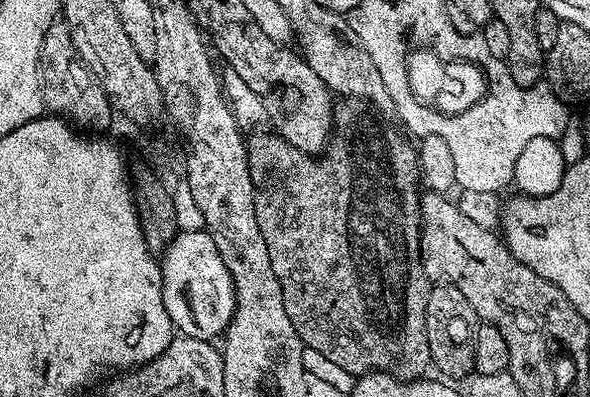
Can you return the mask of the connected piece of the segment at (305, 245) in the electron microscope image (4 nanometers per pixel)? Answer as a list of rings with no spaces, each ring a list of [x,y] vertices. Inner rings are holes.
[[[342,103],[335,108],[332,134],[321,157],[296,149],[292,143],[288,143],[273,131],[255,132],[247,140],[246,154],[254,187],[256,223],[260,227],[260,235],[264,235],[264,243],[268,243],[268,259],[272,259],[271,270],[276,271],[276,279],[284,295],[284,311],[288,311],[288,319],[292,319],[292,327],[296,327],[296,335],[300,335],[303,346],[320,351],[329,362],[344,367],[345,371],[353,375],[384,372],[399,381],[417,381],[427,376],[426,368],[429,370],[432,365],[426,334],[426,308],[432,282],[422,270],[422,207],[418,151],[396,130],[389,129],[386,125],[377,125],[365,111],[367,112],[358,103]]]

